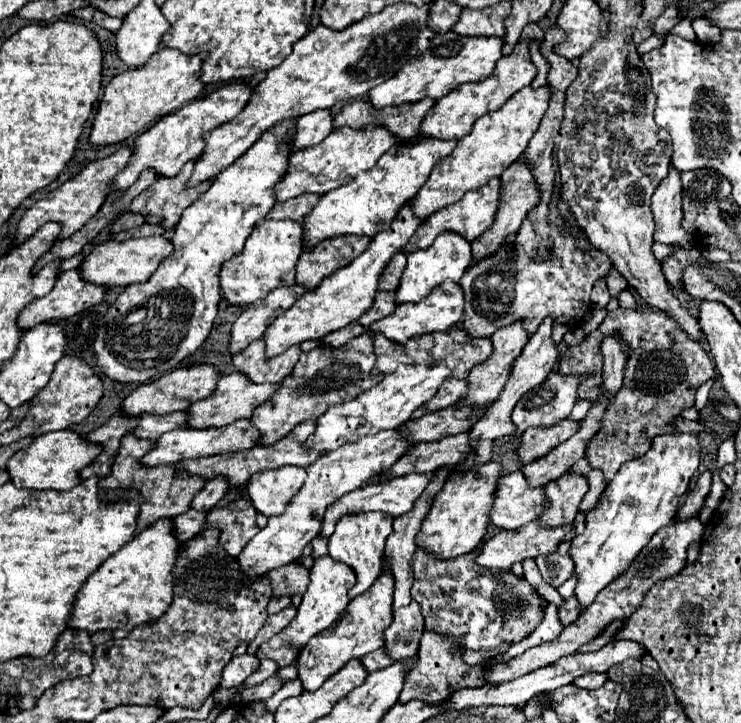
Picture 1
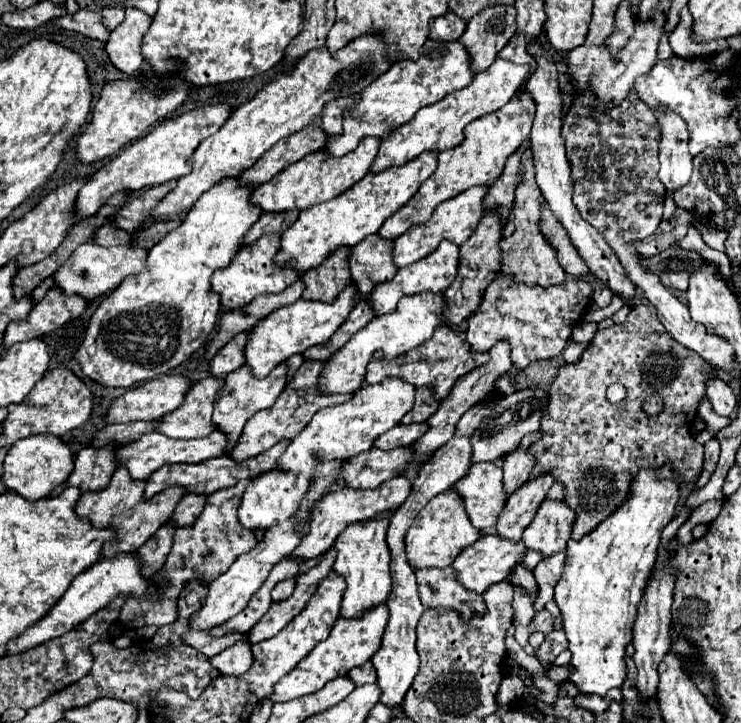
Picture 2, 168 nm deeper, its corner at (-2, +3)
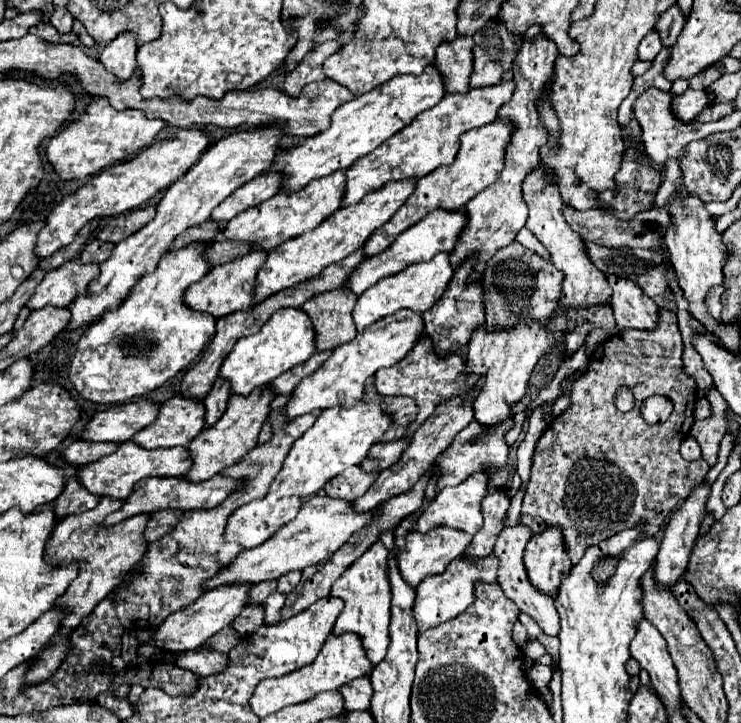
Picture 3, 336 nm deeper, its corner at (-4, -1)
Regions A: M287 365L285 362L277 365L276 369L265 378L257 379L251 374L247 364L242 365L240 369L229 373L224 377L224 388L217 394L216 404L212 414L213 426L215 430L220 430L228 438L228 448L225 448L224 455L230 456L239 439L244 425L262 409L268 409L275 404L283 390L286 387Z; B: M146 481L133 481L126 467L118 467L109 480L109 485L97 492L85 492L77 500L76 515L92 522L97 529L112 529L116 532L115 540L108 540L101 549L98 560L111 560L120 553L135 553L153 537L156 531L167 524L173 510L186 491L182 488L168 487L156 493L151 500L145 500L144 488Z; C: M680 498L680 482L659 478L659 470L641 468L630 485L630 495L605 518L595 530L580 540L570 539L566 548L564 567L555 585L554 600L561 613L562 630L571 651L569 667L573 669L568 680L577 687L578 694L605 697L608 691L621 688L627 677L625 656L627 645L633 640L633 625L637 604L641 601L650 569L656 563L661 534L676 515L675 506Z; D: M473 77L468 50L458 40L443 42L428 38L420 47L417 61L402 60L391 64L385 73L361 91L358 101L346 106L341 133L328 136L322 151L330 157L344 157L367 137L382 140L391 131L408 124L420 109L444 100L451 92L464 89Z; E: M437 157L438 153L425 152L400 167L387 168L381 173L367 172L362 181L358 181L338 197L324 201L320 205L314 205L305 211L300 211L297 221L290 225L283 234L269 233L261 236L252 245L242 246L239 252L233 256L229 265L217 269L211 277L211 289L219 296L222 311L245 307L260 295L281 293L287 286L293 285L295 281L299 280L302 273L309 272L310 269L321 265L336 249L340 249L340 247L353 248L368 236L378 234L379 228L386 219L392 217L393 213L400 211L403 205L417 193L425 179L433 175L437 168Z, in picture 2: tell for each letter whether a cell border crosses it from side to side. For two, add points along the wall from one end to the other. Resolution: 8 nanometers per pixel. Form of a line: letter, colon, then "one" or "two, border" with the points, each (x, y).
A: one
B: one
C: one
D: one
E: two, border (280, 234), (278, 249), (273, 257), (273, 261), (279, 266), (289, 264), (300, 275)

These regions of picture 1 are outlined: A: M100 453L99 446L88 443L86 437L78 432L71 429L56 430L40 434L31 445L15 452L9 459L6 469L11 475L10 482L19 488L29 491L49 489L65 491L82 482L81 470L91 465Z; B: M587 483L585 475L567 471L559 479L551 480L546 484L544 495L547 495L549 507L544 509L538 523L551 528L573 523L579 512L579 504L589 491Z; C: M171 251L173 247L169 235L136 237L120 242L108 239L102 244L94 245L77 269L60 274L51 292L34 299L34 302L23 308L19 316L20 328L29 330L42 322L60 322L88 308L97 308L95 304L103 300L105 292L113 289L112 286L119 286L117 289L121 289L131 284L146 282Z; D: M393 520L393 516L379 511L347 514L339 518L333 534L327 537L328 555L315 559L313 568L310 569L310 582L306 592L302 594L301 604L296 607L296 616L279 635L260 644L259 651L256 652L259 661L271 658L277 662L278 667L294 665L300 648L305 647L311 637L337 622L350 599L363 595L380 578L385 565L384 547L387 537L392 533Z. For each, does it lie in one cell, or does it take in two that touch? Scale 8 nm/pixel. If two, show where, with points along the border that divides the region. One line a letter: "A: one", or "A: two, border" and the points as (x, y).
A: one
B: one
C: two, border (78, 267), (84, 279), (110, 288)
D: two, border (328, 555), (339, 562), (346, 563), (354, 572), (355, 582), (347, 592), (349, 599)

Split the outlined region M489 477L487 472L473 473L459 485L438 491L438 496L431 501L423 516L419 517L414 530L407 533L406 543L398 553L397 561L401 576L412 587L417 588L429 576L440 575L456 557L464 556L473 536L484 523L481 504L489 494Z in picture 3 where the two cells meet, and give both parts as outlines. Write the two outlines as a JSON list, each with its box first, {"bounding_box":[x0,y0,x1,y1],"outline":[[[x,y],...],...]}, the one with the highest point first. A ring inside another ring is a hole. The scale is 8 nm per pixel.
[{"bounding_box":[414,472,489,536],"outline":[[[487,472],[473,473],[459,485],[444,487],[442,491],[438,491],[438,496],[431,501],[423,516],[419,517],[414,530],[425,533],[438,525],[446,525],[447,528],[459,529],[475,536],[484,523],[481,504],[489,494],[489,477]]]},{"bounding_box":[397,525,473,588],"outline":[[[438,525],[425,533],[412,530],[407,533],[405,540],[403,550],[397,555],[398,567],[403,579],[407,580],[407,583],[410,583],[412,587],[417,588],[423,579],[440,575],[456,557],[464,556],[467,547],[471,545],[473,536],[459,529]]]}]

